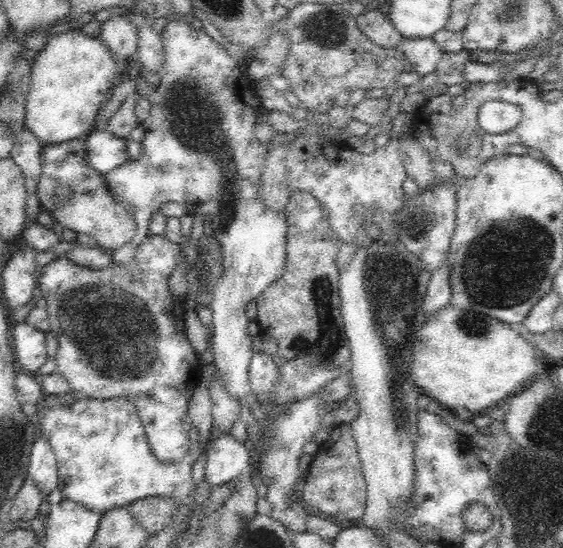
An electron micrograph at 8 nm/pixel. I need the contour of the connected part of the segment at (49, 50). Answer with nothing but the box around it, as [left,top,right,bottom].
[24,29,123,144]

